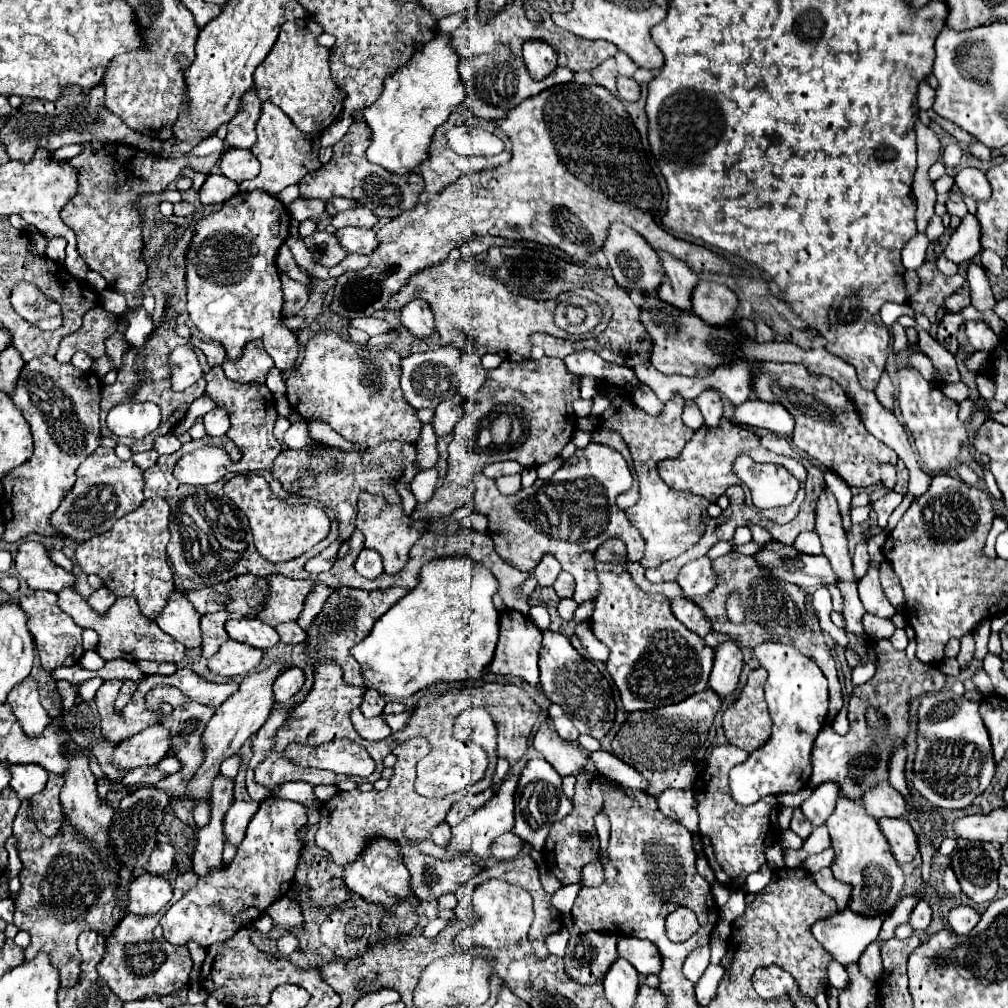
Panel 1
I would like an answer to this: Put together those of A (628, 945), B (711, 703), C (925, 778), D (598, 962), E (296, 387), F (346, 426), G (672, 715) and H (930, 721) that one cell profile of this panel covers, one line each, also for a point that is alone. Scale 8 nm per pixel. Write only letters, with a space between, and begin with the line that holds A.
A
B G
C H
D
E F

